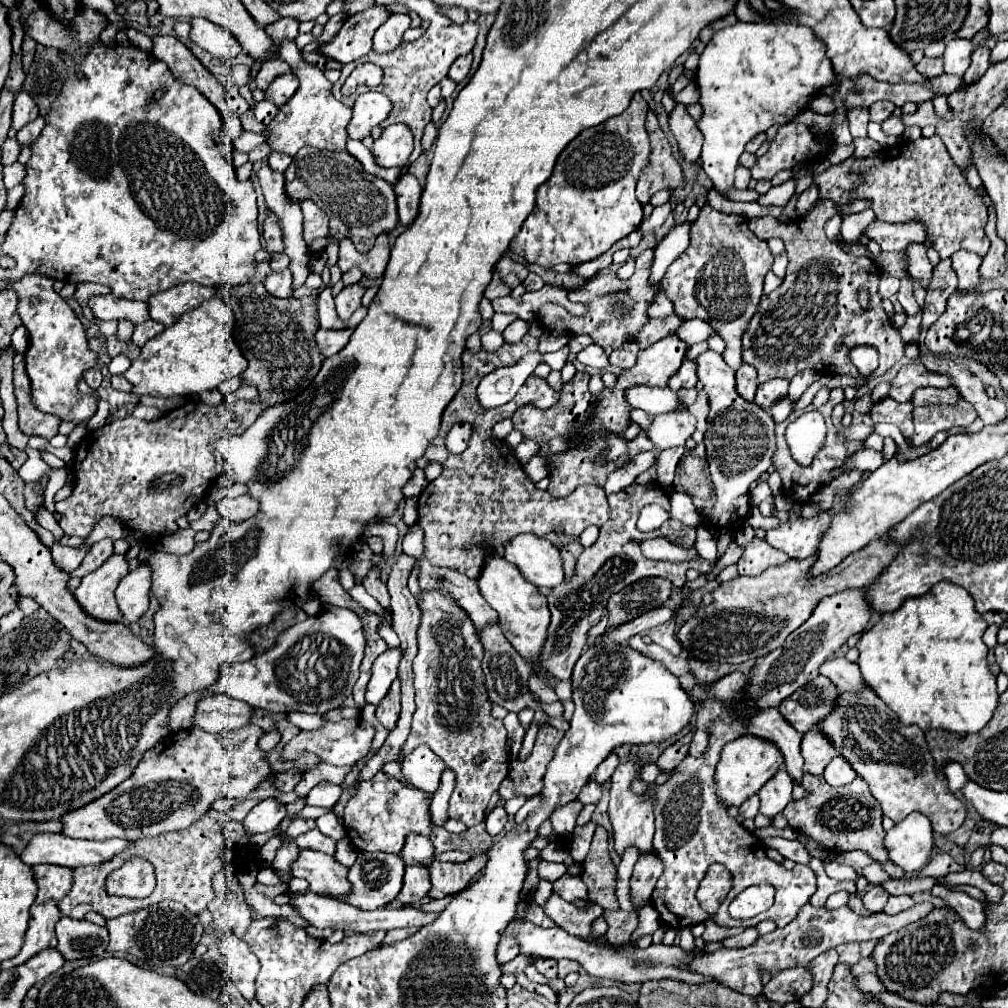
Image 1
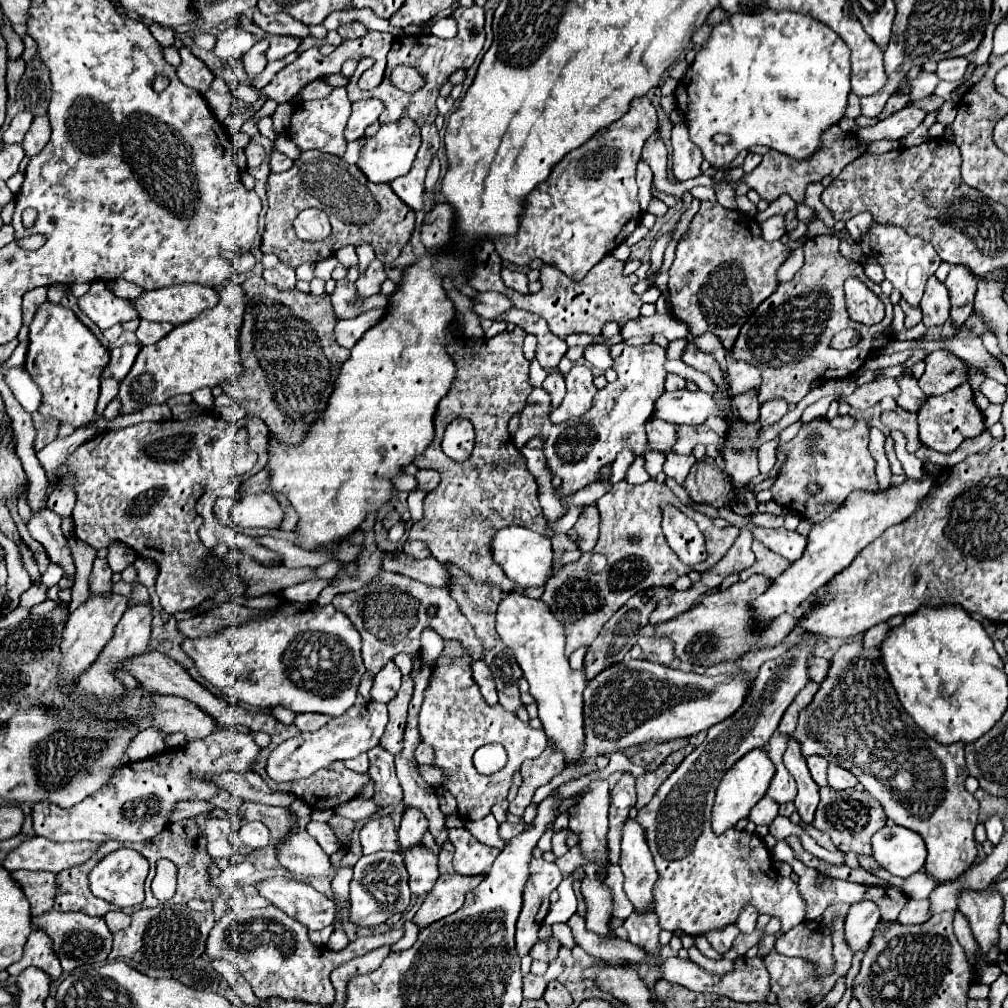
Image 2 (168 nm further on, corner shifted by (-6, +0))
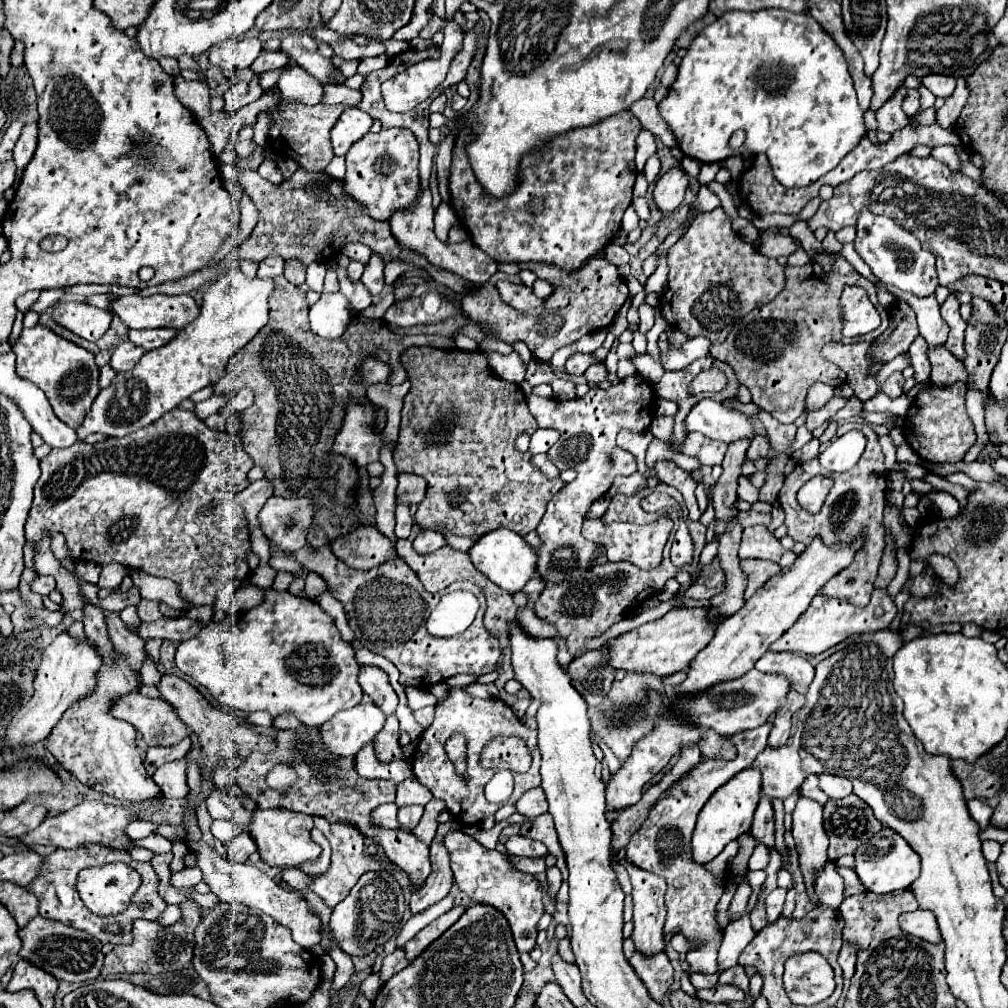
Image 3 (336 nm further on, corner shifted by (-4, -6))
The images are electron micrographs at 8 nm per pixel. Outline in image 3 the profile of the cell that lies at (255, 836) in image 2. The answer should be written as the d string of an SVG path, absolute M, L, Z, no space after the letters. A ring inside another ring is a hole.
M242 831L240 835L236 835L230 843L228 843L228 859L232 863L242 863L248 861L248 857L256 851L256 843L250 841L250 835L246 831Z

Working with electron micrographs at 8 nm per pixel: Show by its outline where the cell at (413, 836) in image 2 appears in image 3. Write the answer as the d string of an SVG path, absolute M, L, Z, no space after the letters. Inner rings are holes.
M406 805L406 807L398 809L398 821L402 823L402 827L414 829L418 825L422 813L424 813L422 805Z

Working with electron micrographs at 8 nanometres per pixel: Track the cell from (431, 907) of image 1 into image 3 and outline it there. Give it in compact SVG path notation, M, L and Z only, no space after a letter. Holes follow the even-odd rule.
M372 972L361 984L360 993L362 993L369 1001L373 1002L377 997L381 988L378 972Z

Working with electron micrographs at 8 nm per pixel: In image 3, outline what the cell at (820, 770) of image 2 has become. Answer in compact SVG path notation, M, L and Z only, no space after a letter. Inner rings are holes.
M808 775L806 781L804 781L802 787L800 787L800 793L802 793L804 797L808 797L808 799L814 799L814 801L820 803L820 805L824 805L824 803L828 801L828 795L822 793L820 787L818 787L818 775Z

